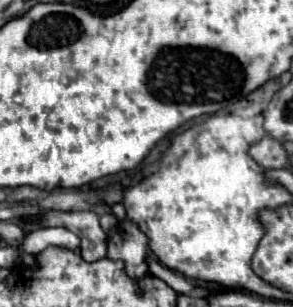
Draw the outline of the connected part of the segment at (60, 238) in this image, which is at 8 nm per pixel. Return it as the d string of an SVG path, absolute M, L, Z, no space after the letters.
M41 227L41 229L31 231L23 239L23 249L31 255L37 255L39 251L43 251L45 247L51 247L51 245L75 249L79 245L79 239L75 233L71 233L65 227L45 227L45 229Z

